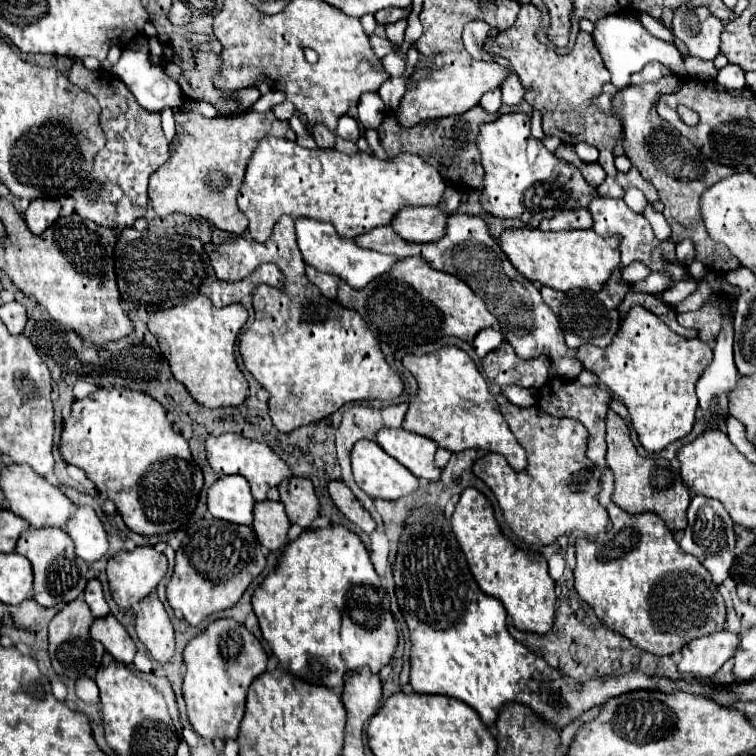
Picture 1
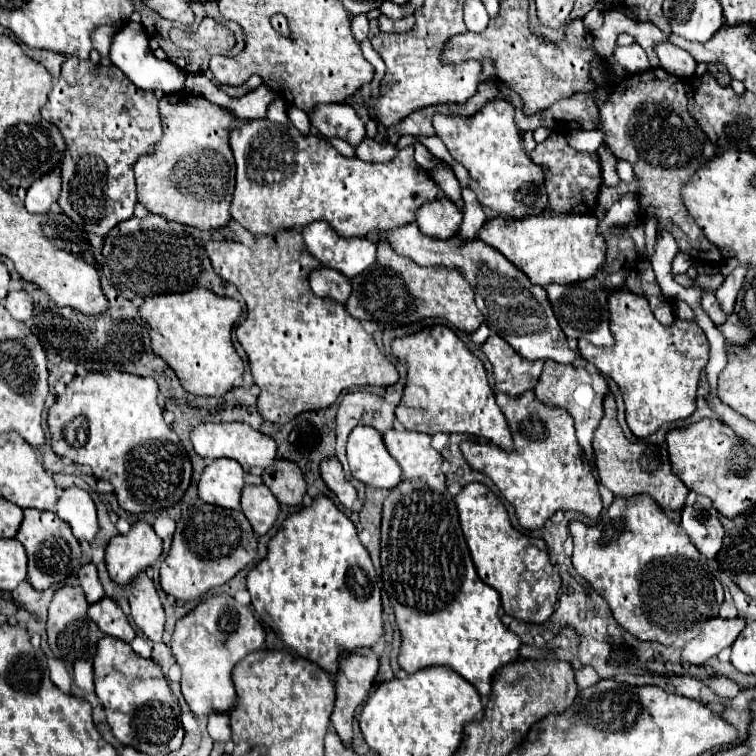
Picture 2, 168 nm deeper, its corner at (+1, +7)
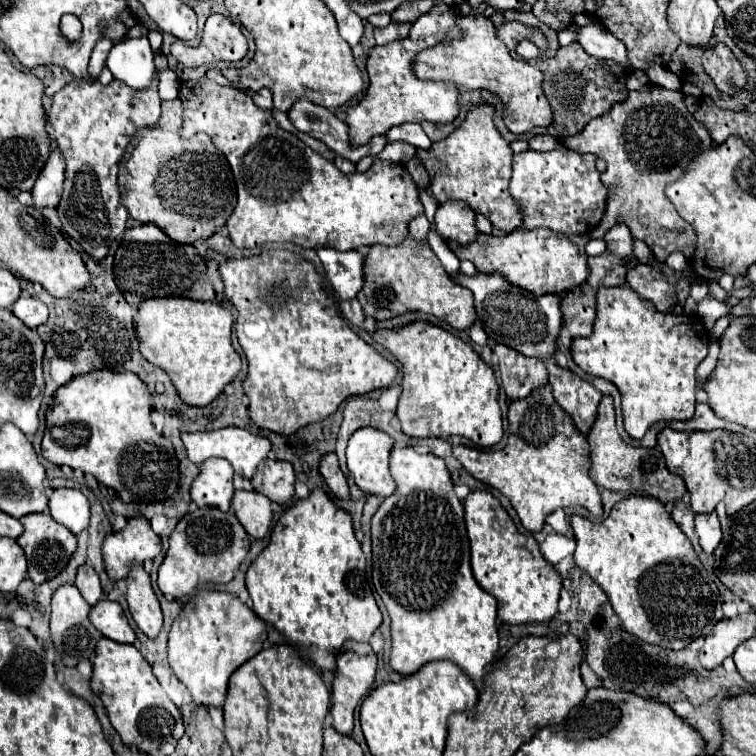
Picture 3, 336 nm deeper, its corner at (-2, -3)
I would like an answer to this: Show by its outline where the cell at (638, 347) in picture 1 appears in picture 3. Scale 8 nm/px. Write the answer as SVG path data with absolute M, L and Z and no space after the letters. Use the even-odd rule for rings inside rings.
M627 283L619 287L601 287L597 291L597 317L593 323L593 333L589 337L575 337L571 341L573 361L583 371L609 379L621 391L625 431L633 439L641 439L655 421L661 421L661 419L687 421L693 417L695 387L697 387L695 369L705 359L705 355L707 355L705 333L697 333L691 325L677 321L673 315L655 311L653 303L647 299L641 299Z

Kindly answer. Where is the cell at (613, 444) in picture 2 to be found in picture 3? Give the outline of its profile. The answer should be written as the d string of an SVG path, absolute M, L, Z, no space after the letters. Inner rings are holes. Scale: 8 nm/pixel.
M605 395L597 407L597 419L593 427L589 429L587 443L589 443L589 459L591 459L589 477L603 489L647 495L647 497L659 499L665 505L681 499L681 495L687 491L683 479L679 475L669 473L659 449L631 447L621 439L621 435L615 429L613 399L609 395Z

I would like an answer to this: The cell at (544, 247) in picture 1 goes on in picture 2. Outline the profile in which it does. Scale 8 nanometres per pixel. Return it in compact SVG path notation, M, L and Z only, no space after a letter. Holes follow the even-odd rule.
M526 215L524 219L496 217L488 221L478 239L498 249L508 261L522 269L534 285L546 287L550 283L586 281L606 263L606 241L598 233L598 219L594 215Z

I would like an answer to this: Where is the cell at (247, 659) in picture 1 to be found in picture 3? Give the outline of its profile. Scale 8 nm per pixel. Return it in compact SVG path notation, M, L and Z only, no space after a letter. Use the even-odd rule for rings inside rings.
M197 591L181 609L169 629L167 655L177 679L201 705L223 707L231 673L257 655L267 639L267 625L235 595L223 591Z

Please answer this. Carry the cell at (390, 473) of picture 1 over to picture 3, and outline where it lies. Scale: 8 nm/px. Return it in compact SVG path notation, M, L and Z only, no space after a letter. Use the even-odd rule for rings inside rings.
M363 427L355 431L347 445L347 467L357 483L357 487L369 495L389 497L395 491L395 481L389 473L389 453L393 449L393 437L383 431L373 431L373 427Z

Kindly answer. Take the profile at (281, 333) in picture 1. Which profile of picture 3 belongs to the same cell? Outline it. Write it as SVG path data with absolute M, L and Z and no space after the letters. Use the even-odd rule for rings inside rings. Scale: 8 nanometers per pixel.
M275 249L253 257L225 259L219 263L219 273L225 283L225 299L237 309L237 339L249 361L247 377L243 379L245 395L249 397L249 417L263 429L291 435L307 423L329 417L347 397L363 395L373 389L385 389L393 383L397 367L365 343L339 317L333 297L323 289L315 267L297 259L291 251Z

